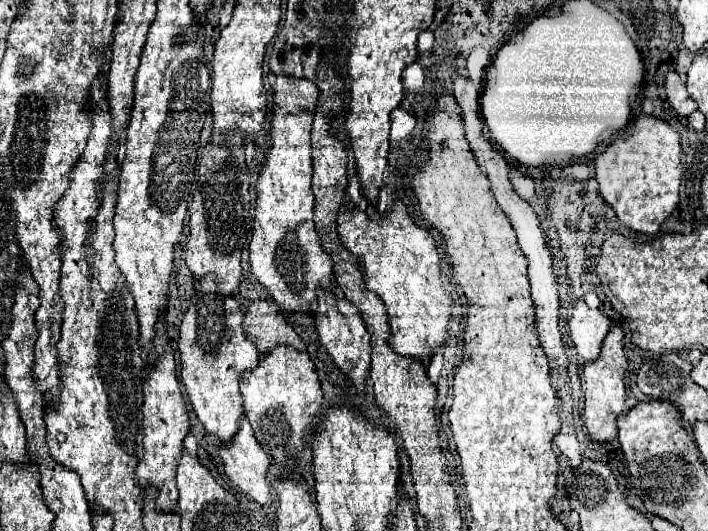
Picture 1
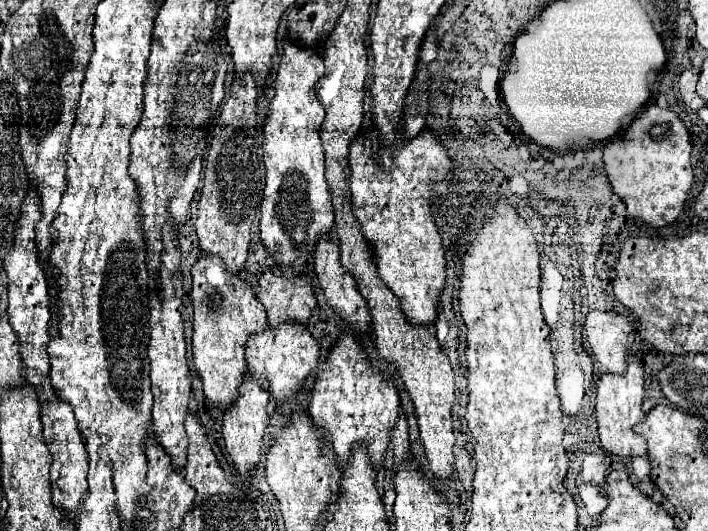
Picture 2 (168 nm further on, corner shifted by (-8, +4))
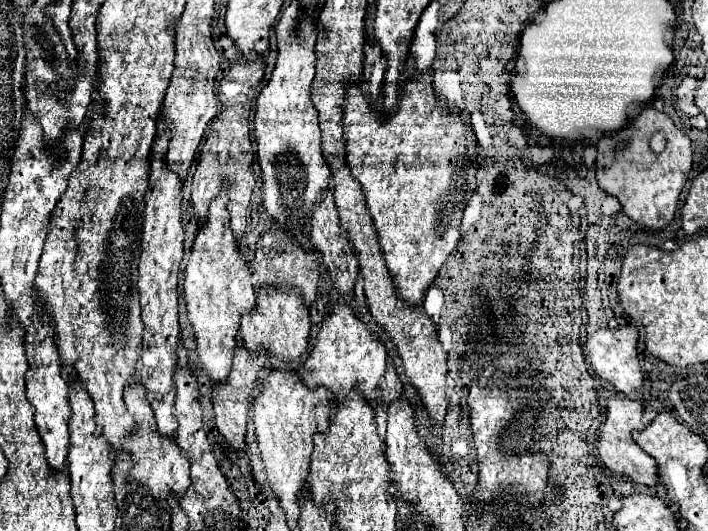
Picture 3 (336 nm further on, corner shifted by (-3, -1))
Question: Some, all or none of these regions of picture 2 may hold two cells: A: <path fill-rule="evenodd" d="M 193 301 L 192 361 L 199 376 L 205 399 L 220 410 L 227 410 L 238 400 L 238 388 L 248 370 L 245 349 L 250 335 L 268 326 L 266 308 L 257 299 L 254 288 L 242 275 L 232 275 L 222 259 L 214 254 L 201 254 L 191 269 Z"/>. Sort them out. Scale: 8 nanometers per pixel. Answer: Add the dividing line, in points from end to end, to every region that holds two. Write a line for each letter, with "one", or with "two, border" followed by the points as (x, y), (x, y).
A: one

